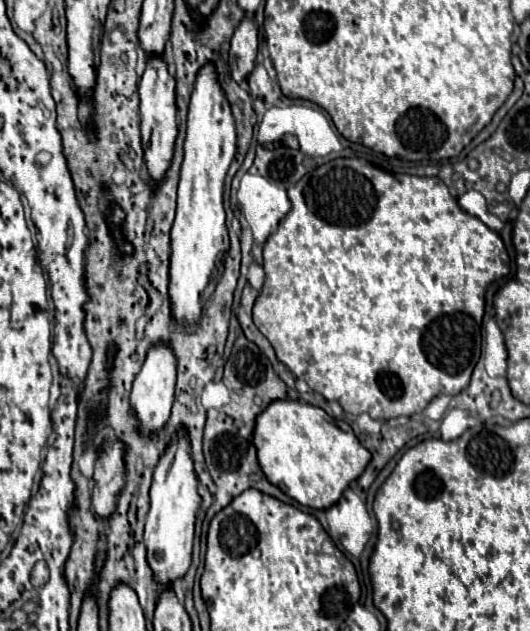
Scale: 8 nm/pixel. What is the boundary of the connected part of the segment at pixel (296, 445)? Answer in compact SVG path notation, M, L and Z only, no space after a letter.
M275 399L275 403L269 403L267 409L255 417L253 443L257 447L257 459L267 481L277 485L291 499L313 509L327 509L331 503L337 503L347 485L363 473L371 459L371 453L361 447L349 423L329 417L321 407L293 399Z

